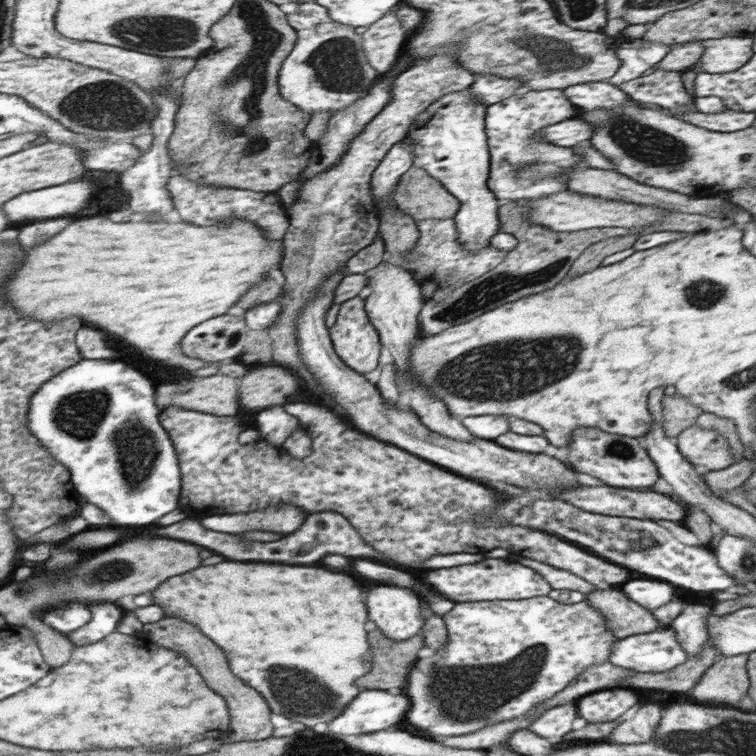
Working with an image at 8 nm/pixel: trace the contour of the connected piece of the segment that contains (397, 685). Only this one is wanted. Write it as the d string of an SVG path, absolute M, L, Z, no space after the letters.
M374 632L374 634L370 634L370 646L374 646L374 670L370 670L370 674L366 674L364 678L361 677L357 681L358 686L370 688L370 690L394 689L403 691L404 686L409 682L410 670L417 663L417 652L425 646L424 636L418 634L416 637L408 638L408 640L392 640L392 644L386 648L384 635L380 632Z

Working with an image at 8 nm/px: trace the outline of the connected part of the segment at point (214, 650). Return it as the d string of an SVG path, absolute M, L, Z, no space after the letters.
M172 618L172 620L146 624L143 635L152 636L160 646L168 646L170 650L182 652L194 666L198 666L202 670L206 682L210 682L210 686L214 686L214 690L218 690L220 694L226 694L226 700L228 700L230 709L232 709L232 728L234 728L234 731L225 739L225 742L258 742L273 736L274 726L270 720L272 712L266 699L258 694L256 688L248 686L242 678L238 678L232 672L226 652L214 640L210 640L204 632L200 632L200 628L196 628L196 626L192 626L184 620Z

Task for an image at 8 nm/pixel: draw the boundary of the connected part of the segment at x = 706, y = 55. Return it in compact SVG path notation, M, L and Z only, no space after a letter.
M728 36L702 41L704 52L694 66L688 68L695 74L702 70L722 74L742 68L754 56L752 36Z

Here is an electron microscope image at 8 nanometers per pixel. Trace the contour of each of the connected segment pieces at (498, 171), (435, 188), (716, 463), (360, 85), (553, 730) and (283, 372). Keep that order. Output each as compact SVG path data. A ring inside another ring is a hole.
M523 90L514 93L514 95L510 97L506 97L504 100L495 102L490 106L487 106L485 123L484 127L488 128L488 144L489 144L489 154L494 154L494 162L490 162L490 172L488 178L488 188L490 191L494 190L494 195L501 202L519 202L519 201L527 201L527 200L537 200L538 198L544 198L549 196L550 194L556 194L557 192L563 192L564 190L568 191L566 188L566 184L563 184L560 180L562 176L567 176L574 167L588 167L587 163L582 159L580 154L574 153L573 148L563 148L560 146L550 145L547 142L542 142L539 140L537 134L540 134L541 130L544 130L546 126L549 124L556 124L558 122L564 122L566 120L576 119L580 113L580 109L576 107L572 102L570 102L569 98L566 98L566 94L564 94L563 90Z
M412 166L401 177L390 199L415 222L426 219L452 219L460 203L448 188L422 167Z
M694 424L682 431L676 439L682 456L696 468L704 466L709 471L722 470L734 463L726 436L716 430L706 430Z
M299 3L298 9L289 14L290 26L298 32L298 42L294 50L285 58L280 72L280 90L282 98L292 102L308 114L329 112L330 115L342 108L354 105L354 102L369 94L370 86L377 82L379 72L366 58L364 41L355 32L353 26L346 26L334 19L320 3Z
M562 704L550 707L530 723L529 729L542 738L564 736L572 730L572 722L576 720L576 716L576 706Z
M281 365L258 367L248 374L242 384L242 406L244 408L268 408L274 404L286 404L298 388L296 378Z

